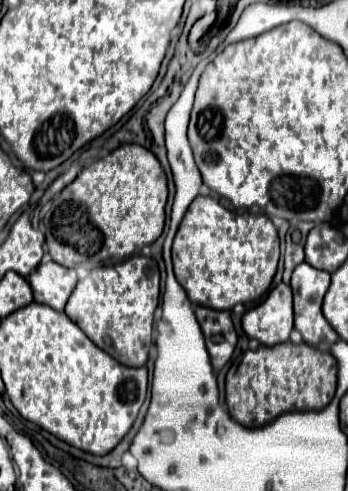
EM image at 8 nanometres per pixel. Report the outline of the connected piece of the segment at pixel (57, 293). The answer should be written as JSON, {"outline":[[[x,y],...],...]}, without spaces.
{"outline":[[[49,261],[41,263],[29,275],[29,285],[37,303],[49,305],[55,311],[63,311],[69,295],[77,285],[77,273],[75,269],[67,269],[55,261]]]}

